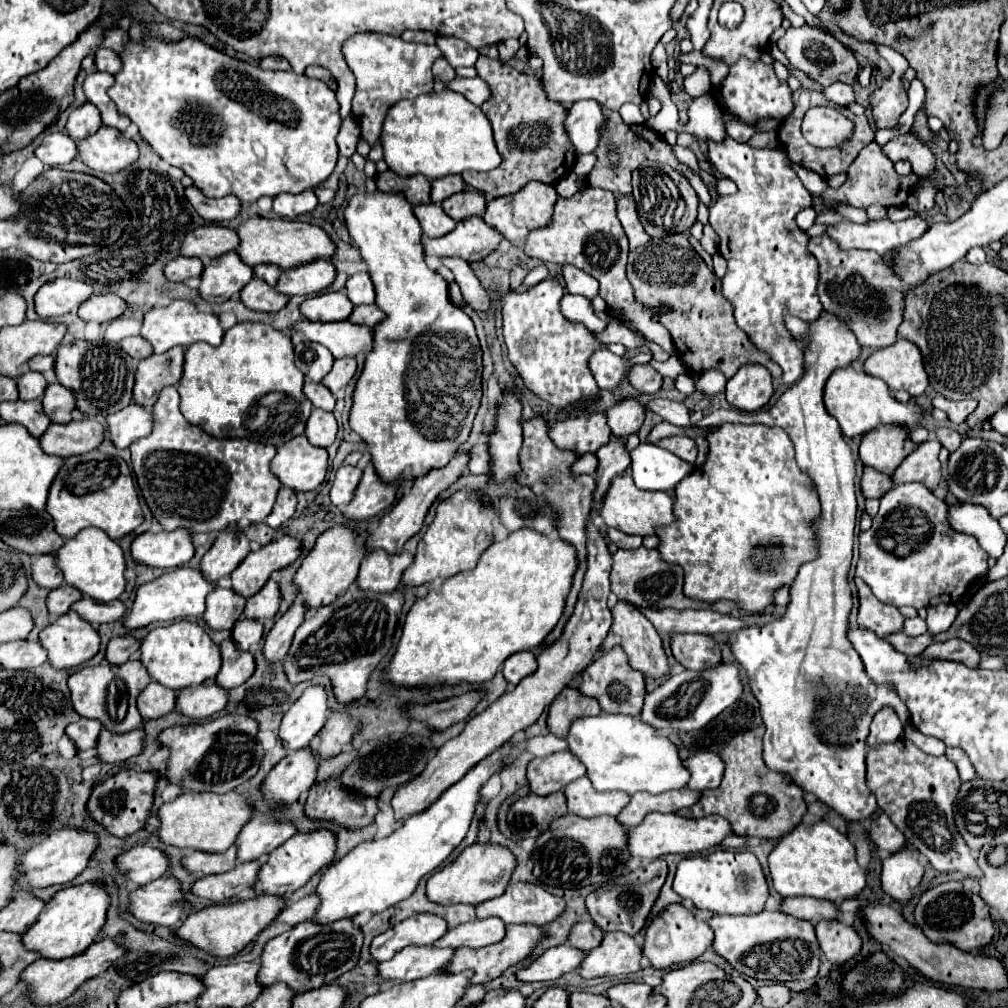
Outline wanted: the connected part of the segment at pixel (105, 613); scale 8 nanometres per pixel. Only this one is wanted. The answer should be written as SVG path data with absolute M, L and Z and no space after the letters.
M82 598L72 604L72 610L78 612L84 620L88 620L94 626L120 620L126 614L126 606L120 600L112 604L102 604L102 602L92 602L92 598Z

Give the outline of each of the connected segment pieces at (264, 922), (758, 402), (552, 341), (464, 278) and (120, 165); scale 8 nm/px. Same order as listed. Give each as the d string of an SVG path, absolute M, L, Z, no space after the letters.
M258 894L252 900L238 900L234 904L214 904L200 912L192 912L186 922L182 922L176 934L194 946L200 946L220 958L236 956L244 946L248 946L262 930L266 930L276 916L284 910L284 898L272 894Z
M758 364L742 366L726 384L726 400L746 412L760 410L772 394L772 376Z
M546 278L526 292L514 292L508 288L506 292L498 290L498 294L502 300L508 358L524 380L524 386L556 408L568 408L576 402L596 398L600 388L588 370L588 358L596 350L606 348L606 344L600 342L584 324L570 322L562 316L562 284L556 278Z
M442 258L442 262L444 262L444 266L448 266L448 268L454 272L456 282L458 282L458 286L460 286L460 290L462 290L462 296L464 296L466 304L468 304L474 312L478 312L478 314L482 314L482 316L490 314L490 310L492 310L490 294L488 294L488 290L480 284L480 280L474 276L470 264L464 262L462 258Z
M102 126L96 134L78 142L78 156L84 164L100 172L120 172L138 160L138 146L130 138L120 138L120 130Z

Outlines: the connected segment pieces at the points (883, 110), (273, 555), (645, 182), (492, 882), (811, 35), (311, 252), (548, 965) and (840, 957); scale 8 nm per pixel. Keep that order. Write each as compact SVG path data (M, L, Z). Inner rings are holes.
M890 76L880 88L876 88L870 96L870 106L878 128L896 126L900 114L908 106L908 94L902 78Z
M284 534L282 538L278 538L278 540L262 546L258 552L250 552L250 554L242 560L242 564L232 572L232 588L234 588L238 594L244 594L244 596L248 598L248 596L256 594L256 592L266 584L266 580L270 578L272 572L290 566L300 554L302 554L302 542L300 542L298 538L294 538L294 536L290 536L290 534Z
M640 166L632 172L632 188L634 188L632 196L638 206L640 222L650 236L688 232L688 228L696 222L698 196L694 194L694 188L688 184L688 180L680 172L676 172L668 166L662 172L660 172L660 168Z
M486 842L486 844L472 844L468 848L464 848L464 852L452 862L448 864L444 870L436 872L430 880L428 880L428 900L438 902L438 904L480 904L484 900L496 898L500 894L504 894L506 886L510 884L510 878L516 870L516 856L510 848L502 846L502 844L494 844L494 842Z
M810 26L788 28L786 34L776 42L776 46L784 52L784 56L792 66L806 72L812 80L816 80L822 86L828 86L838 80L850 86L856 82L859 64L853 52L850 52L846 46L842 46L834 36L828 36L826 32L814 30Z
M254 216L246 222L242 222L236 232L240 236L238 254L250 266L278 264L280 268L288 270L288 268L296 268L300 264L308 264L312 260L332 260L332 256L336 254L336 244L328 236L328 232L322 226L316 226L310 222L288 220L288 218L266 220L266 218Z
M562 944L562 946L546 950L530 966L516 970L516 978L522 980L522 982L556 980L562 974L576 970L582 960L584 960L584 952L582 950L576 950L574 946Z
M836 920L818 922L816 936L824 956L834 964L844 964L852 960L862 948L862 938L858 936L858 932Z

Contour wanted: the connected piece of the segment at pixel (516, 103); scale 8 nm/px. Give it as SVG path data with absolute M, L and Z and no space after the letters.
M480 56L474 66L478 76L486 80L492 90L492 96L480 108L492 122L502 164L486 176L480 172L464 172L464 182L490 198L498 198L522 190L532 180L554 184L568 176L576 164L576 150L572 150L572 142L568 142L568 134L564 134L566 108L548 100L540 80L532 74L518 72L516 68L500 64L500 60L492 60L488 56Z

